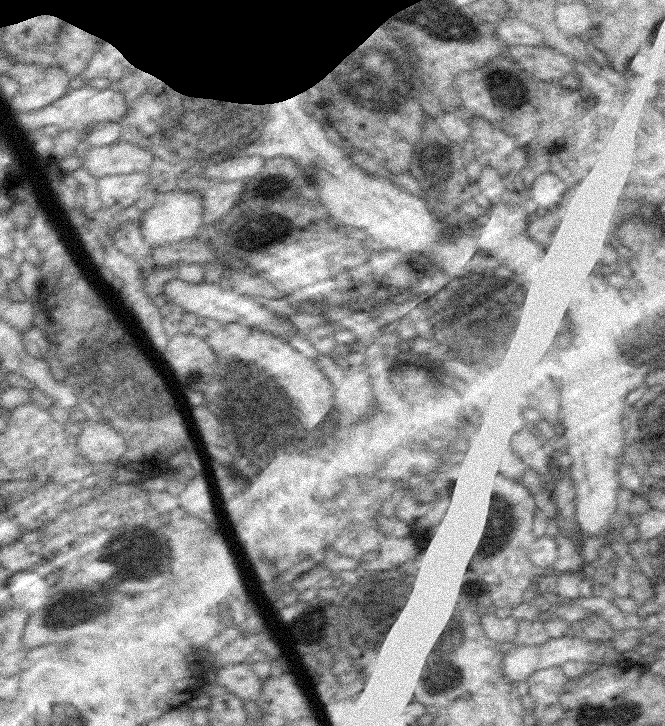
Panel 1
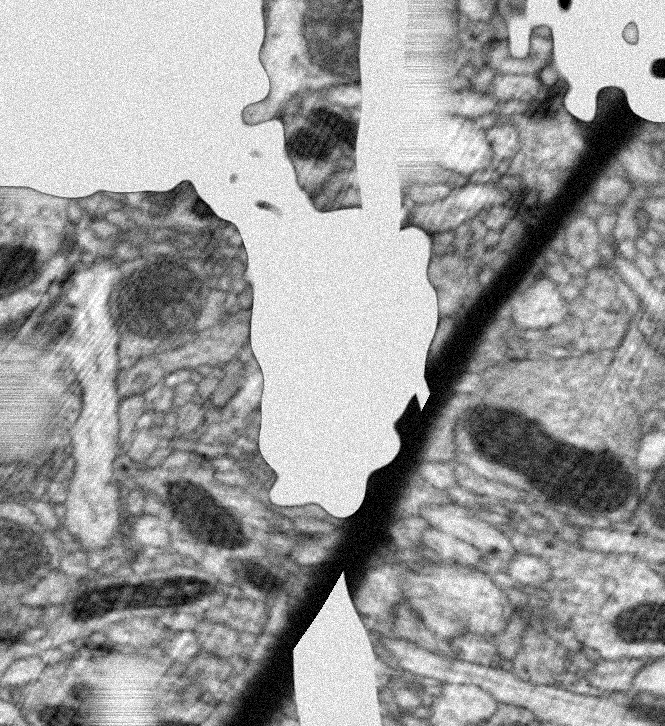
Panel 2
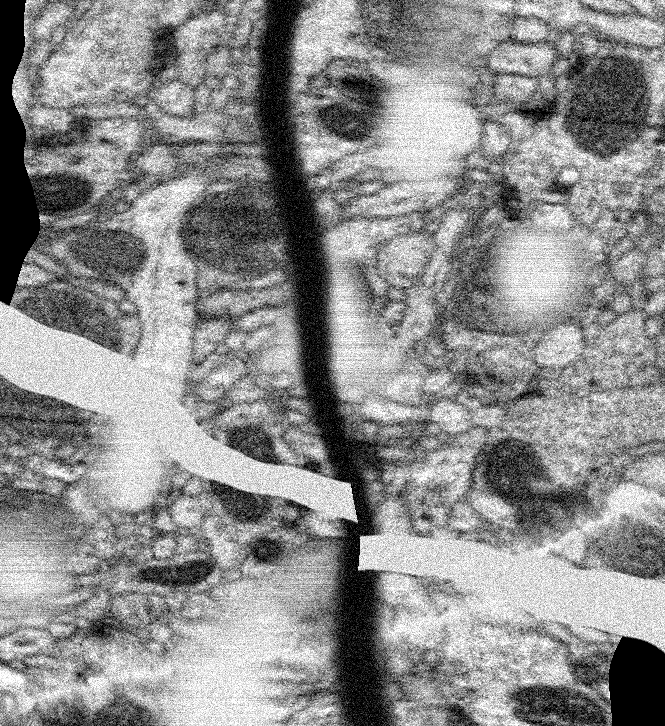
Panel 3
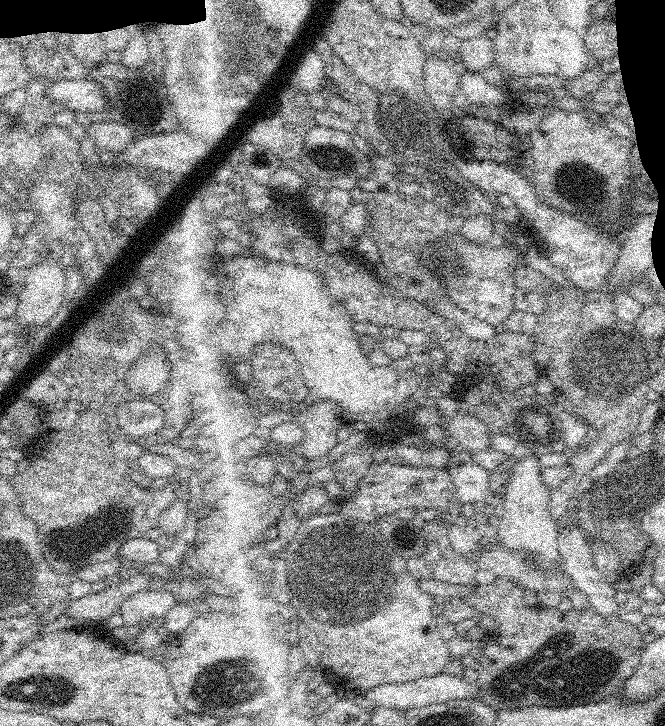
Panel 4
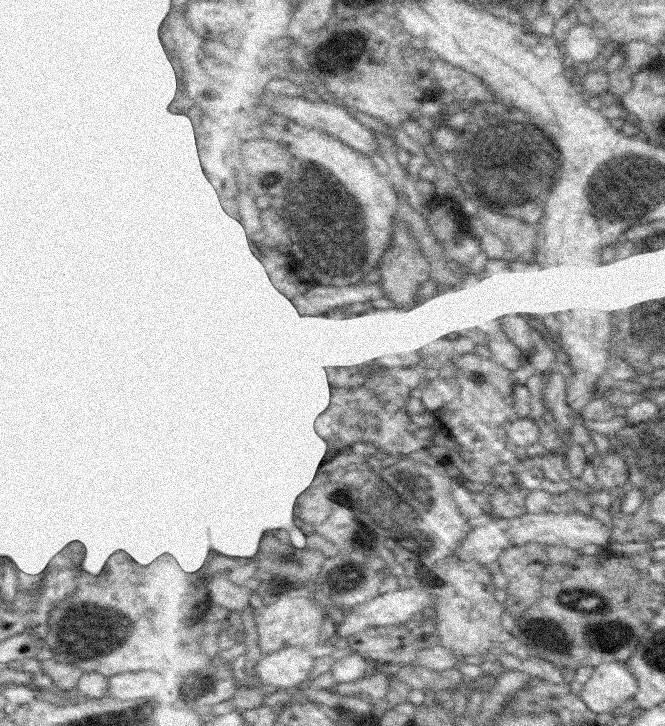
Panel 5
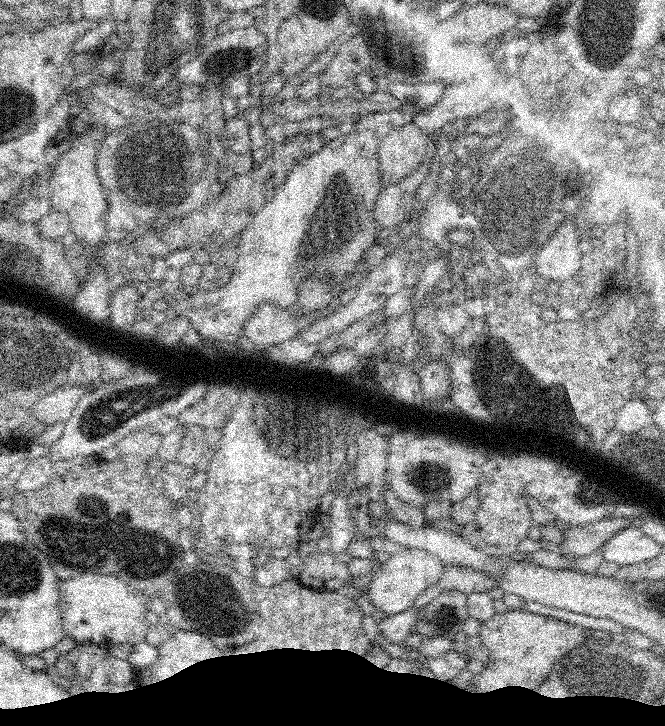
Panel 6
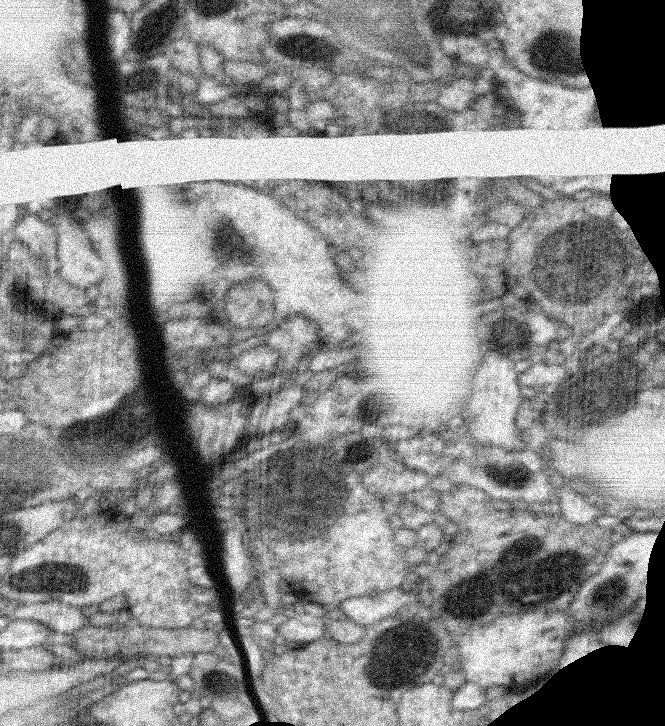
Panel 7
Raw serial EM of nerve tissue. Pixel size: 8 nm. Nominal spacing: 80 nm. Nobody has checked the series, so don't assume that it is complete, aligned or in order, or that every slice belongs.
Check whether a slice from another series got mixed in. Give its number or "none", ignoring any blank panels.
none

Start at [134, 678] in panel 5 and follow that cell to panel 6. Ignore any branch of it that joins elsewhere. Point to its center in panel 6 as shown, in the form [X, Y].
[629, 546]

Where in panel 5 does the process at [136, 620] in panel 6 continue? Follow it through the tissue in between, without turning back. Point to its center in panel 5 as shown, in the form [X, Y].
[613, 683]

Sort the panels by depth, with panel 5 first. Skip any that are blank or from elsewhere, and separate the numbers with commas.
5, 1, 3, 2, 6, 7, 4

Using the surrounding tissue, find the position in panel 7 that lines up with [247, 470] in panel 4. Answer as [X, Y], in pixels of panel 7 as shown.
[201, 402]

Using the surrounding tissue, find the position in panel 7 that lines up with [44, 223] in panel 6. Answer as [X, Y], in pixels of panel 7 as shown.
[533, 218]

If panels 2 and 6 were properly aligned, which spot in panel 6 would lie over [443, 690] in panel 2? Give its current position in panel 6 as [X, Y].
[395, 558]

